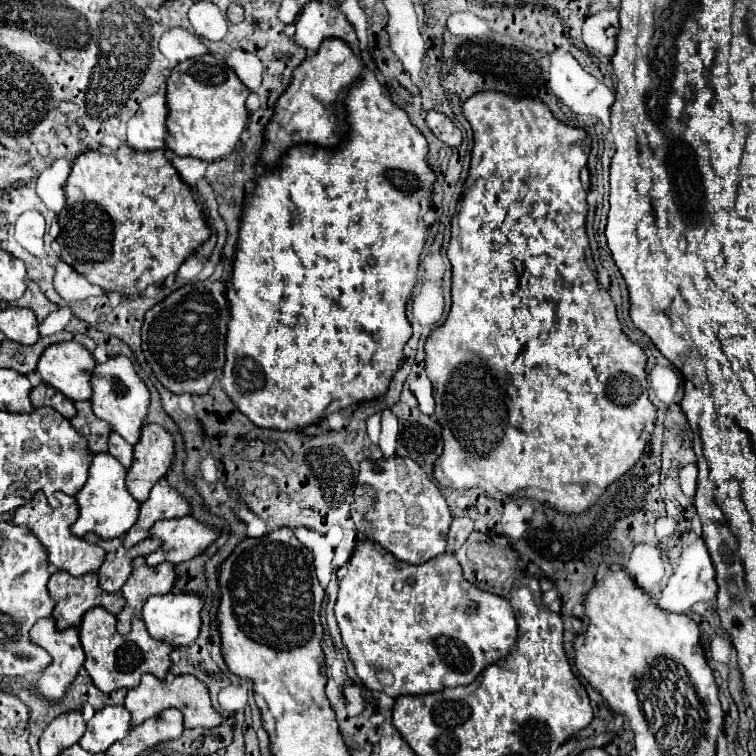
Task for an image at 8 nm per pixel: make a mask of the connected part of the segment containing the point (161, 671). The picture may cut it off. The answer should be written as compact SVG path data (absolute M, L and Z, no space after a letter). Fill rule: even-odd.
M92 608L84 616L80 624L80 642L86 654L84 668L90 674L94 686L106 694L118 690L118 688L134 688L140 684L142 674L154 674L156 678L164 680L168 668L170 668L170 658L168 654L172 652L170 646L162 646L162 642L154 642L146 634L144 622L140 618L132 620L132 630L126 636L116 634L116 616L108 614L104 608Z

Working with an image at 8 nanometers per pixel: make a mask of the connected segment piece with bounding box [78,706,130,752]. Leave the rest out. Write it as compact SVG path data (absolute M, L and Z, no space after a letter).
M108 706L108 708L98 710L86 724L86 734L82 736L82 740L78 744L88 752L106 752L114 744L114 742L110 742L110 730L130 730L130 728L126 728L126 722L130 722L130 714L126 714L126 712L128 710L124 706Z

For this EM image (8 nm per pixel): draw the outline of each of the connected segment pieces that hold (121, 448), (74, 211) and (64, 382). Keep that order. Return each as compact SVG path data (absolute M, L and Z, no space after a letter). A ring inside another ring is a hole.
M110 434L110 440L108 440L108 452L124 466L124 468L130 468L132 464L132 446L118 434Z
M126 144L118 150L106 146L88 150L74 160L64 190L68 202L58 214L62 232L56 238L60 256L104 292L116 290L122 296L140 296L146 286L162 284L168 276L176 274L180 264L210 236L210 226L194 202L190 186L182 182L178 172L174 174L172 162L164 156L164 150L138 152Z
M62 342L48 346L38 364L36 374L40 380L70 400L90 400L90 370L96 360L78 342Z

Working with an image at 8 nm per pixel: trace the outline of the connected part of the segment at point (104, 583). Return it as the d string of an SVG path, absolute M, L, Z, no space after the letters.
M86 534L84 536L86 542L96 544L100 548L104 548L106 556L102 566L98 568L98 582L100 588L108 594L116 594L120 592L120 588L126 584L130 572L132 572L132 560L138 556L146 556L150 552L154 552L158 548L158 542L154 542L154 538L146 538L142 542L138 542L132 548L124 548L120 538L114 540L100 540L96 534Z

